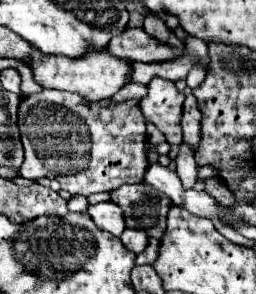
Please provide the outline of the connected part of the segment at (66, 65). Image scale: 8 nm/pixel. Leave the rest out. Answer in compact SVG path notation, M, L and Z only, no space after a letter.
M34 50L24 56L26 66L30 66L34 80L44 86L44 88L56 88L56 90L66 90L80 94L88 102L100 102L106 98L112 98L126 82L130 82L132 74L132 62L118 58L110 52L90 52L86 58L78 58L74 62L72 58L62 58L62 56L44 56L42 52Z

